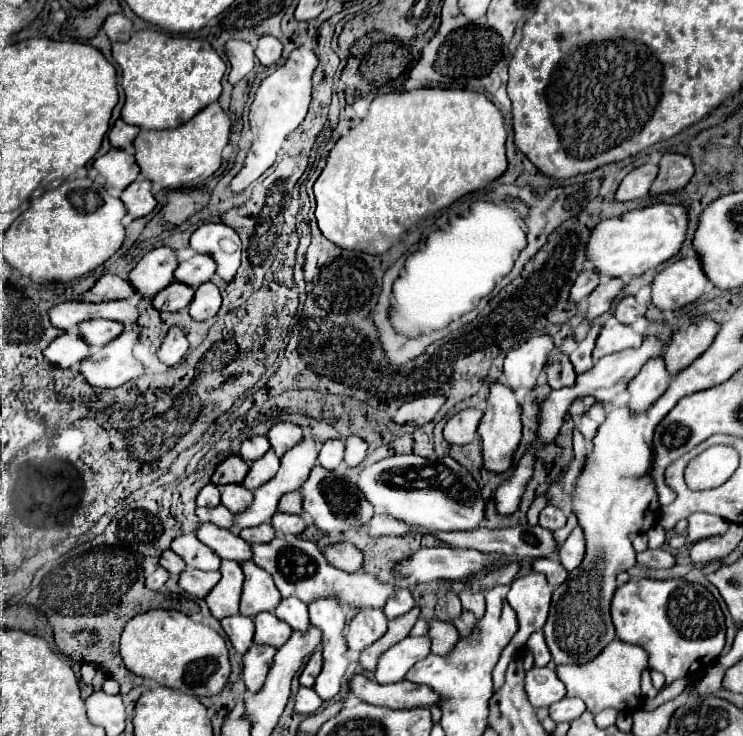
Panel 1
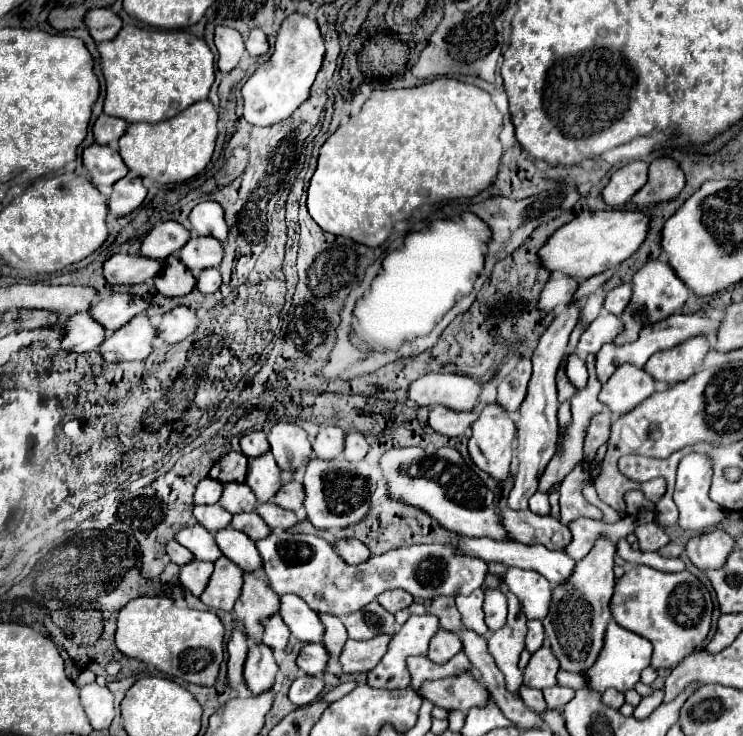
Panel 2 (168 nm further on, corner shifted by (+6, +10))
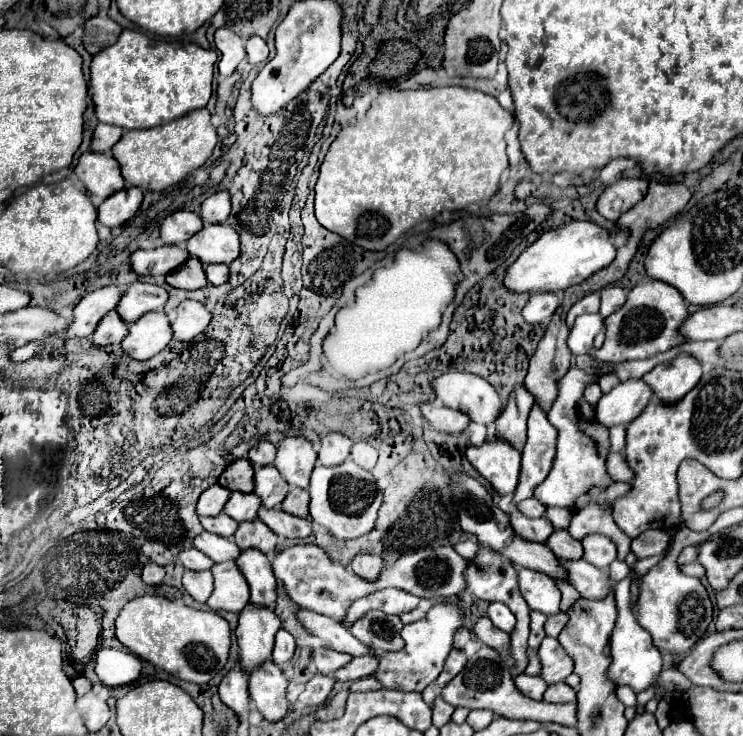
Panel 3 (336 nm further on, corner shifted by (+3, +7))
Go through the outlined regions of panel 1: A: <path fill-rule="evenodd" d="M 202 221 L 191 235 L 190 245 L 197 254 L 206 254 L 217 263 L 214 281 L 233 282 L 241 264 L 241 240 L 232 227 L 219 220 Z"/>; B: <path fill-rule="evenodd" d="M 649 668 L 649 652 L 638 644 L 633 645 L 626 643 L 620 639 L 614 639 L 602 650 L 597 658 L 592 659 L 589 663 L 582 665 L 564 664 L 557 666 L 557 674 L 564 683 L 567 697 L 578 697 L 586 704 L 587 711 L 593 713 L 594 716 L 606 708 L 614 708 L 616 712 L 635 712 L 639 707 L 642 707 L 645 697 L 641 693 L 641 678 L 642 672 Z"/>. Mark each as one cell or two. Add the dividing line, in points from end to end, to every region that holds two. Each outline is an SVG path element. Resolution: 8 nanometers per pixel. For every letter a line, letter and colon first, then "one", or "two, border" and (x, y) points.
A: one
B: one

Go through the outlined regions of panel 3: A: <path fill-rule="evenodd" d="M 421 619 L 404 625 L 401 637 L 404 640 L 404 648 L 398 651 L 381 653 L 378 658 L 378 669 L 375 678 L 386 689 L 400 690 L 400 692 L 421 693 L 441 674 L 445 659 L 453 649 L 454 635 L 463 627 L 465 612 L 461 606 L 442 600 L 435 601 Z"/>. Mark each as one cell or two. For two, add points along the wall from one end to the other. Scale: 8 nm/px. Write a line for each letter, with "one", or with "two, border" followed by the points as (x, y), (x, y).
A: one

